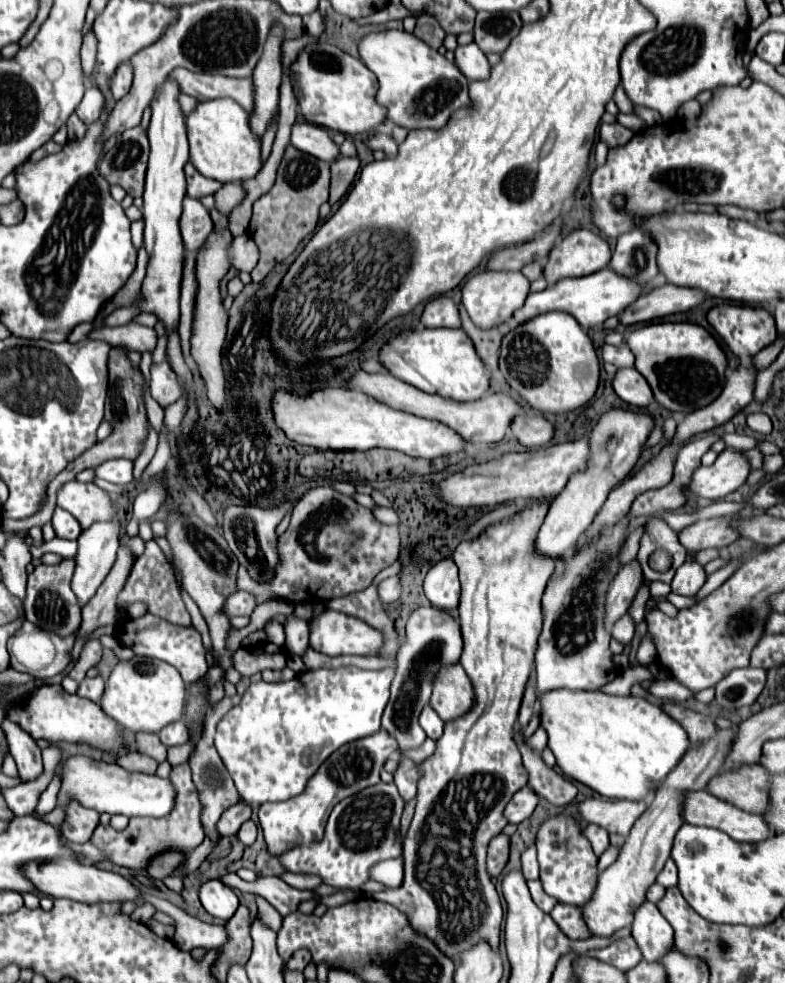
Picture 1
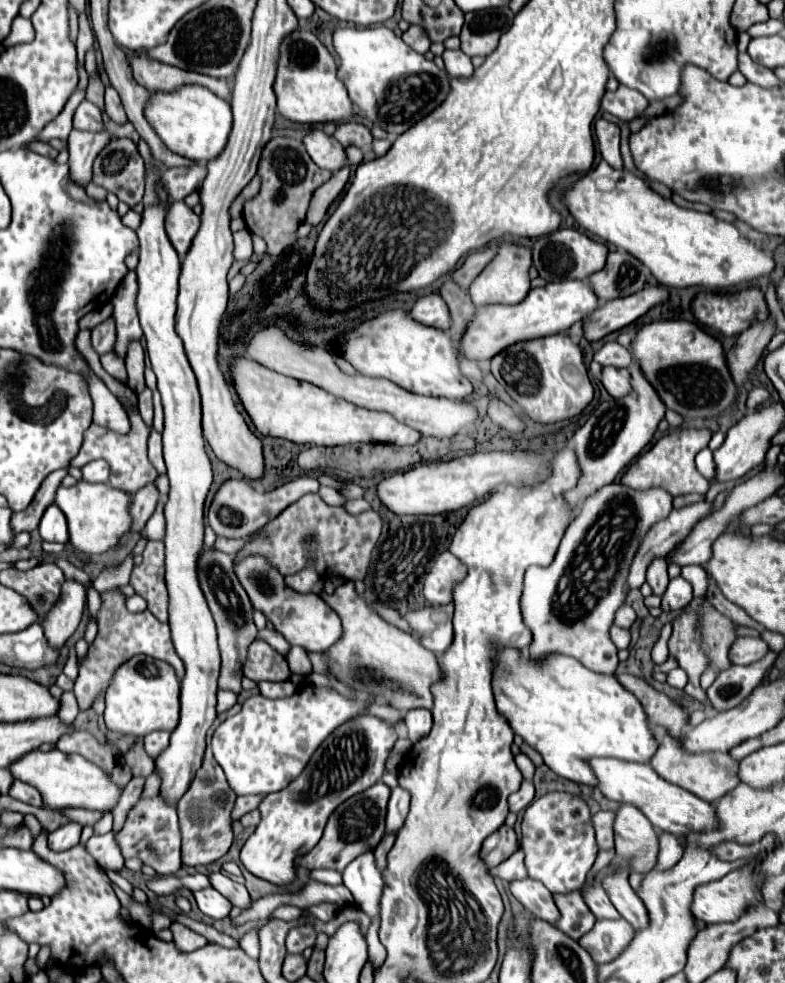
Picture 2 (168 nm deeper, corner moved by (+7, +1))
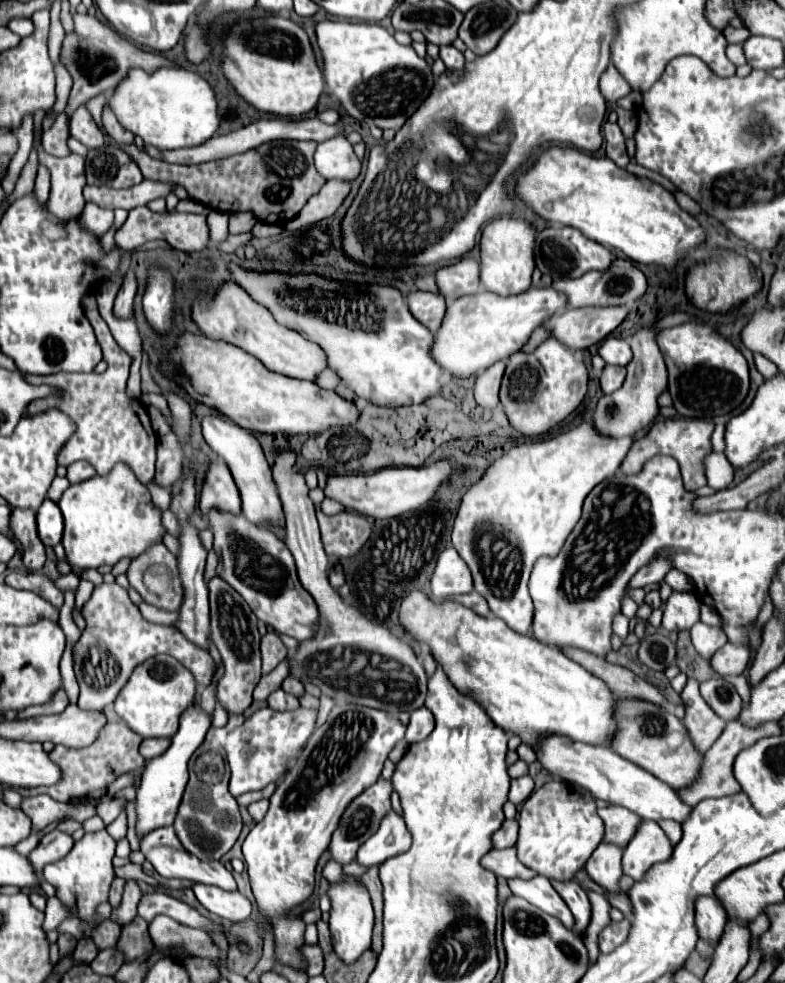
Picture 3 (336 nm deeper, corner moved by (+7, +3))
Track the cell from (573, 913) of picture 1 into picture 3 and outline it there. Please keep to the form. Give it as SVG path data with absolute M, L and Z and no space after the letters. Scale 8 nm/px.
M552 882L552 886L558 890L558 894L564 898L564 902L568 904L568 908L572 910L574 918L576 918L576 932L584 932L586 926L590 924L590 916L592 916L592 906L588 900L586 890L576 882Z

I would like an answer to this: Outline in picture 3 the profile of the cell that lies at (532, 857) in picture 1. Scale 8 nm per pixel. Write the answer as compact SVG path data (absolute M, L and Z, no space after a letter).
M510 846L506 850L490 850L484 858L482 858L482 866L492 870L496 876L502 878L534 878L534 870L530 870L528 866L524 866L518 858L516 858L516 846Z

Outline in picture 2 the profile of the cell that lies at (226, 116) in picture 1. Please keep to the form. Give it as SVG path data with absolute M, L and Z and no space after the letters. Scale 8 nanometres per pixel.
M196 84L182 86L172 94L156 92L146 106L146 118L174 154L180 154L194 162L208 162L218 158L232 132L230 104L214 96L208 88Z

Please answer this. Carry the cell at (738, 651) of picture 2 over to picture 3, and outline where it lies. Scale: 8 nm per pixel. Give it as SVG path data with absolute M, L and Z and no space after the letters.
M726 644L710 658L710 668L718 676L736 676L744 672L744 668L748 666L748 658L750 658L748 648Z

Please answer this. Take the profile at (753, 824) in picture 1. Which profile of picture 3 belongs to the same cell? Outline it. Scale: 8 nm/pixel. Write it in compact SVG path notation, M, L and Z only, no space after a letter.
M554 734L554 738L546 738L542 746L538 746L536 758L542 764L544 770L548 770L554 776L560 776L566 782L578 784L586 788L594 798L600 798L608 804L624 806L630 812L638 814L644 820L676 820L684 822L690 814L690 806L686 806L676 790L672 790L668 784L660 782L656 776L646 772L640 766L634 766L626 758L614 754L608 746L590 746L584 742L574 742L570 738L562 738L560 734Z

